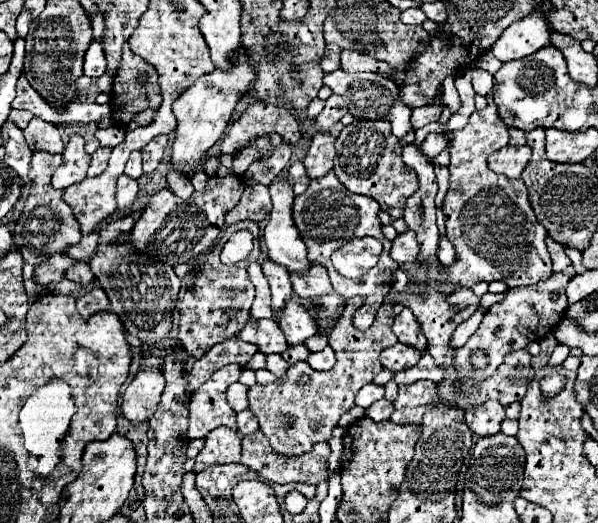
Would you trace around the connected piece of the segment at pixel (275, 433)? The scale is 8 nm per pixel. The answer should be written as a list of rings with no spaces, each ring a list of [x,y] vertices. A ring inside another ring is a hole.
[[[350,303],[344,307],[342,315],[338,317],[336,321],[336,327],[332,327],[332,331],[328,333],[328,343],[330,347],[336,351],[336,365],[330,369],[330,371],[316,371],[312,369],[306,361],[300,361],[296,365],[290,365],[286,375],[276,379],[274,383],[268,383],[268,385],[254,385],[248,389],[248,401],[250,401],[250,411],[256,415],[256,419],[260,421],[260,431],[268,437],[270,445],[274,447],[276,455],[282,455],[282,457],[300,457],[308,451],[312,451],[312,447],[320,441],[328,441],[332,437],[332,429],[338,425],[340,417],[350,409],[354,407],[354,399],[356,399],[356,393],[366,385],[366,383],[372,383],[374,377],[382,371],[380,367],[380,353],[394,345],[398,339],[396,335],[392,333],[392,319],[394,319],[394,311],[392,311],[392,305],[382,305],[378,315],[376,315],[376,321],[370,329],[366,331],[360,331],[352,325],[352,307]],[[302,377],[308,377],[310,381],[306,385],[300,383]],[[284,417],[292,417],[294,423],[290,429],[284,429]]]

